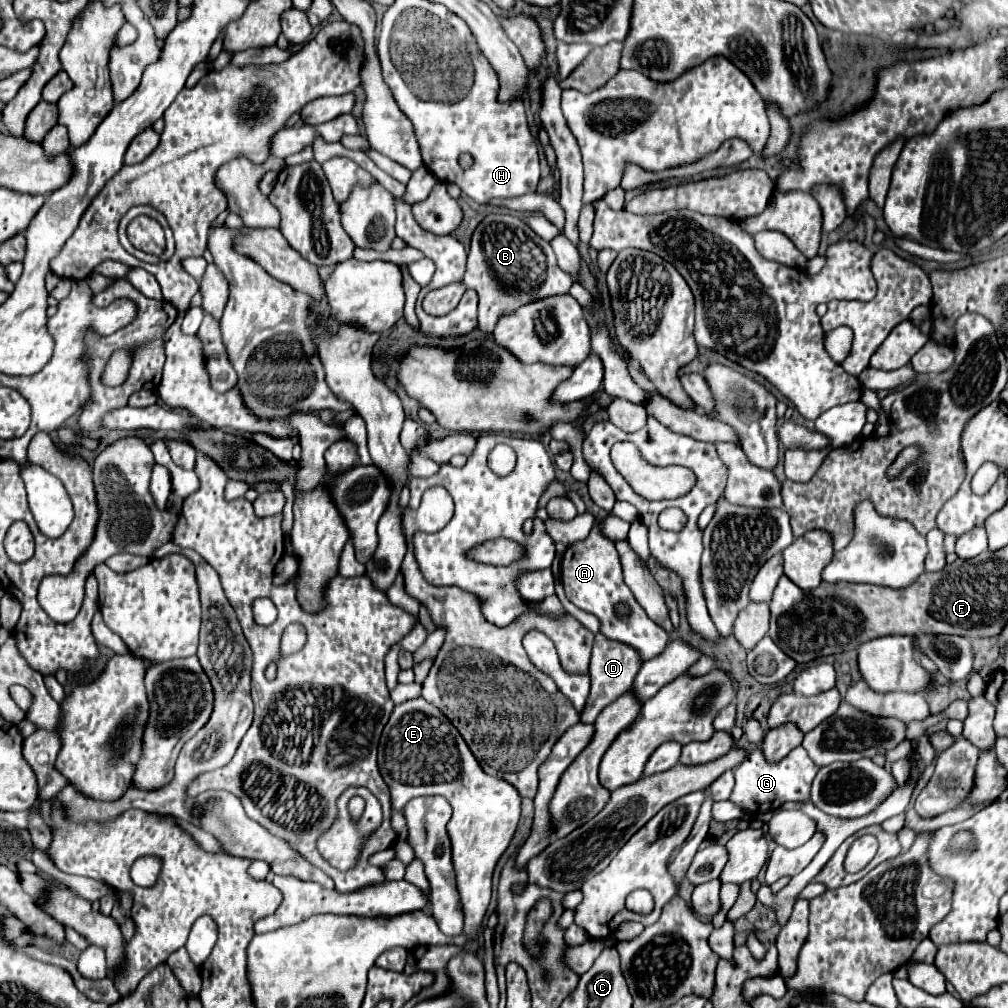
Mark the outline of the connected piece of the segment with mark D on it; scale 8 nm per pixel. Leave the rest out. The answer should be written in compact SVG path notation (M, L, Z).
M598 633L594 637L594 649L592 649L592 661L590 661L590 677L592 677L592 689L586 701L586 707L580 713L580 723L594 723L598 713L608 707L610 703L614 703L618 697L622 697L626 693L626 689L630 691L632 683L634 683L634 675L638 673L638 667L642 665L642 661L638 659L638 655L630 649L624 647L622 643L614 643L610 639L606 639L602 633Z

